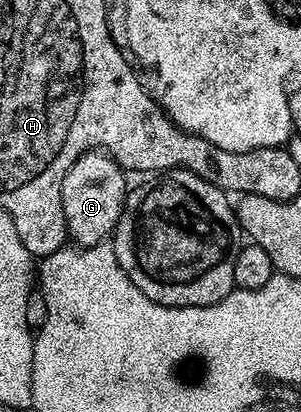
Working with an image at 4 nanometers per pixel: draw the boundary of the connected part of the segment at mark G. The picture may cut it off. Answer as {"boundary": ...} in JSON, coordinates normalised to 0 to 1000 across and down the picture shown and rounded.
{"boundary":[[[346,367],[272,371],[262,386],[249,386],[223,425],[209,425],[203,490],[216,553],[226,583],[246,597],[286,604],[372,578],[375,558],[385,556],[415,500],[422,476],[415,430],[422,430],[419,413]]]}

